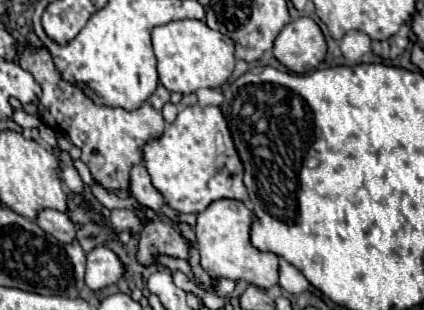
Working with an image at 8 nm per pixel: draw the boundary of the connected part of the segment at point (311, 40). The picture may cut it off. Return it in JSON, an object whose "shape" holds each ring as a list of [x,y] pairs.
{"shape":[[[310,17],[288,23],[274,41],[274,57],[294,73],[314,69],[326,55],[326,41]]]}

